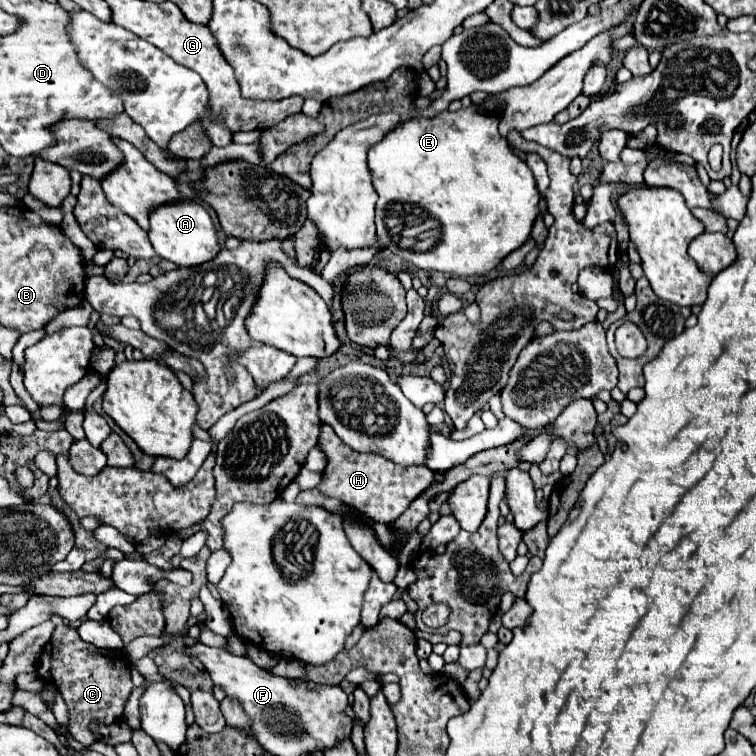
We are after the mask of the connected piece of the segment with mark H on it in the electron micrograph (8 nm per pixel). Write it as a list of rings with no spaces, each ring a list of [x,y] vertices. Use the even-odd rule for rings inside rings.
[[[329,424],[321,426],[319,434],[319,448],[327,456],[327,466],[323,470],[323,478],[319,482],[319,492],[337,498],[341,502],[347,502],[355,506],[357,510],[363,510],[365,514],[377,518],[379,522],[393,522],[397,520],[409,504],[431,486],[435,474],[427,466],[395,466],[393,462],[387,462],[383,456],[375,454],[359,454],[345,446],[339,436],[333,432]]]

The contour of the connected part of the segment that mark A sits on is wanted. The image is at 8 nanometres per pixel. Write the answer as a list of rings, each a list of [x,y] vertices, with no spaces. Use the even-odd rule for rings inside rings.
[[[179,198],[179,202],[171,204],[161,204],[149,212],[149,240],[161,258],[171,260],[177,266],[203,264],[221,250],[211,216],[199,202],[187,198]]]

